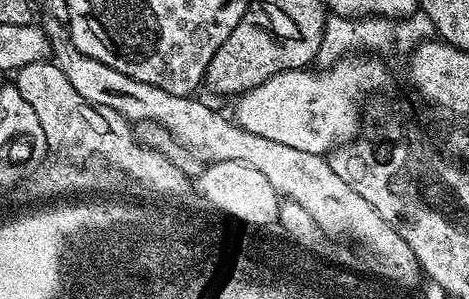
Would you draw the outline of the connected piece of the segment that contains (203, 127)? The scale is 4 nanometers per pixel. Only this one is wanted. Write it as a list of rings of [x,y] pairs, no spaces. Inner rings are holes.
[[[47,17],[45,21],[44,29],[50,42],[52,61],[58,65],[60,72],[64,72],[64,76],[68,76],[68,84],[72,84],[72,88],[76,88],[86,102],[103,111],[118,114],[131,124],[160,124],[178,143],[194,151],[206,164],[224,160],[252,164],[252,168],[268,179],[268,184],[272,184],[279,196],[300,204],[300,208],[304,208],[308,215],[314,215],[326,230],[346,230],[347,234],[354,234],[358,241],[366,243],[369,250],[375,253],[381,277],[391,278],[394,282],[414,282],[420,278],[418,261],[412,248],[408,248],[396,229],[388,225],[368,201],[332,172],[323,155],[304,152],[300,148],[288,148],[288,144],[276,144],[276,140],[242,130],[227,115],[226,119],[212,107],[205,106],[198,96],[176,96],[172,92],[164,92],[164,88],[132,80],[132,76],[124,76],[124,72],[116,72],[116,68],[100,64],[100,60],[92,60],[92,56],[84,56],[84,52],[72,44],[70,31],[63,19]]]

